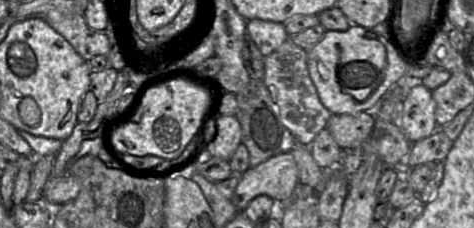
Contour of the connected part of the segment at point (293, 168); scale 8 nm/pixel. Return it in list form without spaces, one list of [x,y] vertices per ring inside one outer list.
[[[278,153],[239,176],[231,201],[239,212],[260,195],[271,197],[277,204],[285,203],[299,183],[298,167],[292,153]]]

